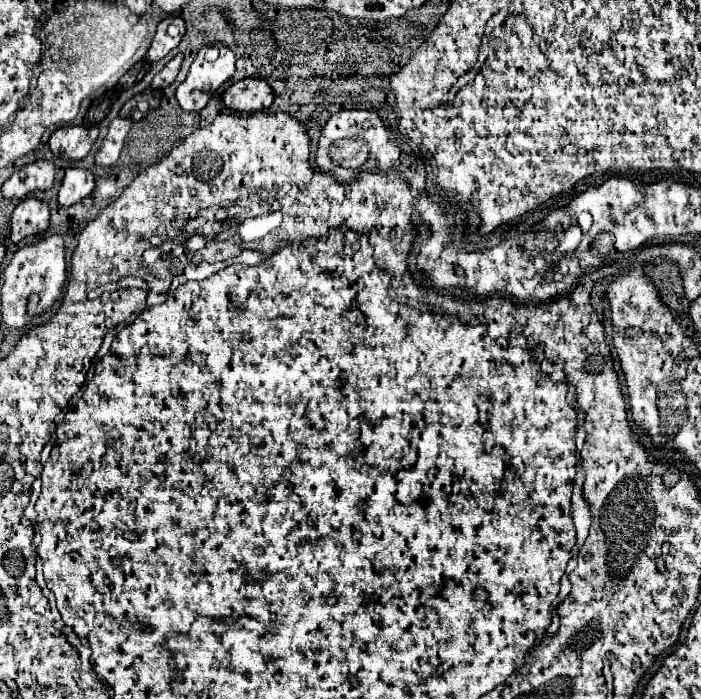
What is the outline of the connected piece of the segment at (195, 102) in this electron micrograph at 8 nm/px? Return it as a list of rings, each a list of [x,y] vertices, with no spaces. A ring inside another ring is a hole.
[[[219,45],[219,57],[207,61],[197,53],[189,67],[187,79],[177,87],[177,101],[183,111],[201,111],[211,95],[235,73],[235,55],[229,47]]]

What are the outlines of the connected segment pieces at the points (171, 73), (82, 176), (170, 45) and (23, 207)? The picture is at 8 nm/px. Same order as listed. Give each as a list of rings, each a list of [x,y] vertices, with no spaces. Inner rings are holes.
[[[177,55],[177,57],[173,57],[157,75],[155,75],[155,79],[153,79],[153,83],[151,83],[151,87],[153,89],[165,89],[167,85],[171,85],[173,83],[173,79],[177,77],[177,73],[179,73],[179,67],[181,67],[181,61],[183,61],[183,55]]]
[[[67,169],[65,179],[59,189],[59,205],[71,207],[91,195],[95,183],[93,183],[93,173],[85,169]]]
[[[169,17],[169,19],[163,19],[163,21],[159,23],[157,31],[155,31],[155,37],[153,37],[151,47],[149,47],[149,51],[147,51],[145,57],[147,57],[149,61],[157,63],[157,61],[163,59],[171,49],[175,49],[175,47],[179,45],[183,33],[185,33],[185,23],[183,23],[181,17]],[[169,25],[175,25],[175,27],[179,29],[179,35],[177,35],[177,37],[169,37],[169,35],[167,35],[167,27],[169,27]]]
[[[39,199],[21,201],[11,217],[11,241],[21,243],[29,237],[41,237],[49,229],[49,205]]]

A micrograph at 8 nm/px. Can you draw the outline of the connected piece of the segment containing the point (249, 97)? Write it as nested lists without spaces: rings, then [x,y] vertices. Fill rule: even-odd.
[[[257,75],[233,83],[223,95],[221,103],[233,111],[261,111],[273,103],[271,87]]]

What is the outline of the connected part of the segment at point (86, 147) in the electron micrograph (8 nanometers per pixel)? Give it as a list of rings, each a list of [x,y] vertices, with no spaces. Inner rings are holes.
[[[65,125],[51,135],[49,147],[57,159],[81,161],[91,151],[93,143],[97,141],[97,135],[99,135],[97,127]]]

